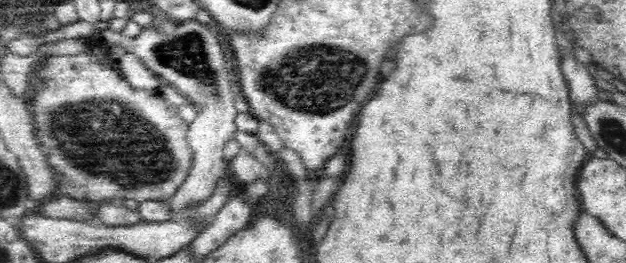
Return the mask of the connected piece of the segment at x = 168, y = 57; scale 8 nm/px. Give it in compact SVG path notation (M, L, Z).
M195 18L179 22L172 34L162 35L149 27L143 27L141 32L131 37L120 32L104 29L100 32L100 40L106 46L120 44L127 52L134 53L149 69L166 83L174 86L187 98L192 98L200 104L195 120L189 124L186 138L192 149L192 167L187 180L180 186L172 197L172 218L179 219L191 205L196 205L205 197L212 195L227 172L228 164L225 161L223 150L230 138L235 138L236 111L234 96L230 89L230 75L226 70L224 52L218 38L212 33L210 25L204 25Z

